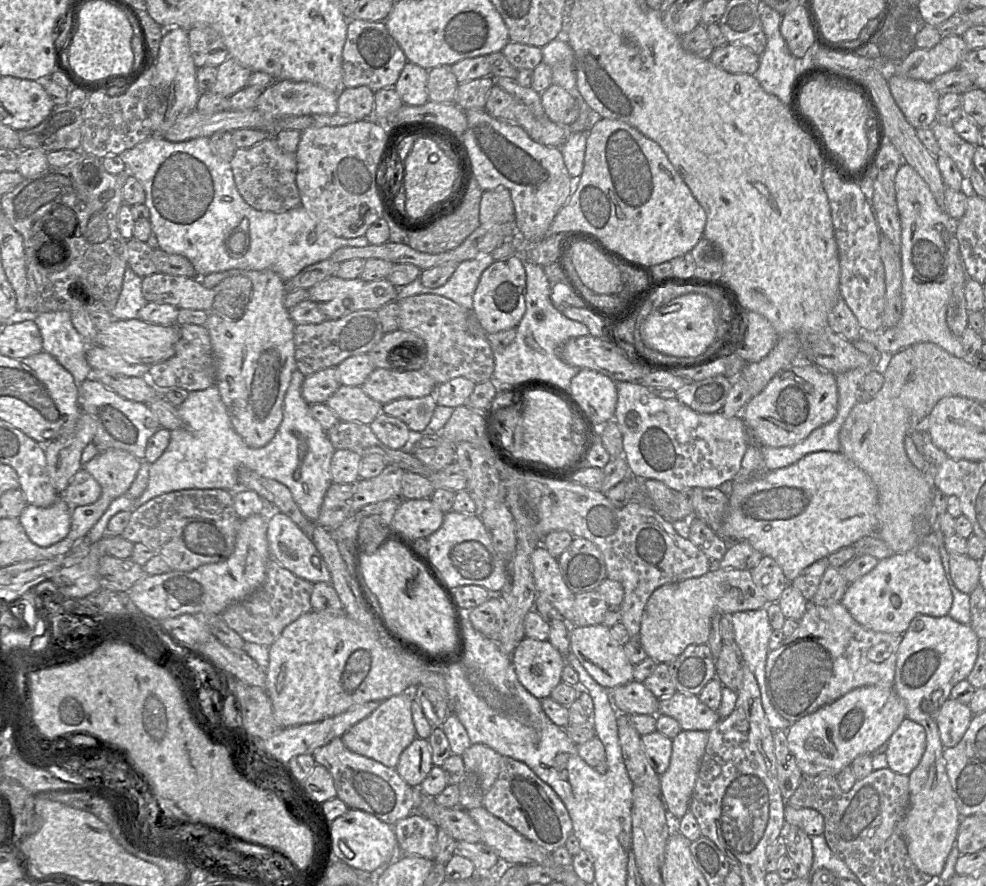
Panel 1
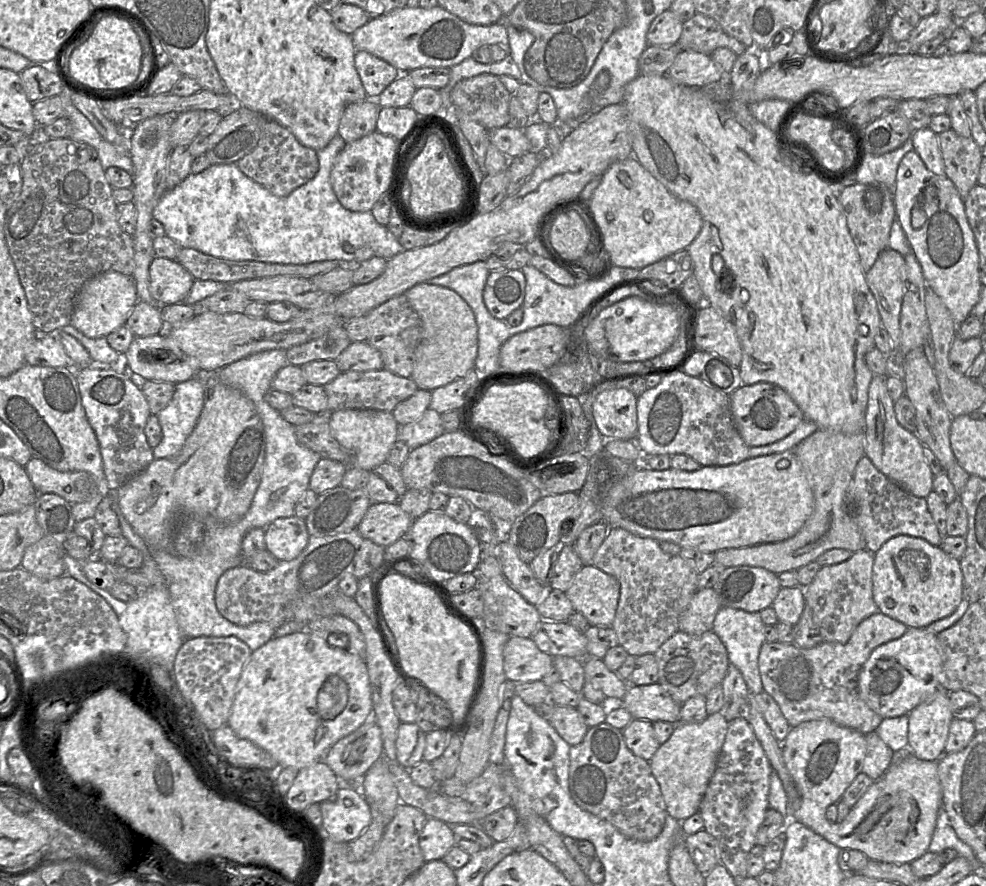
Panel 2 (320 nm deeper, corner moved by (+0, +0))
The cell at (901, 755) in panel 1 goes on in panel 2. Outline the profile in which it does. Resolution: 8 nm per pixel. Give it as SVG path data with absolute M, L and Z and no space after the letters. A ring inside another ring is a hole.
M940 689L909 714L908 749L916 757L938 761L945 753L952 714L949 692Z

